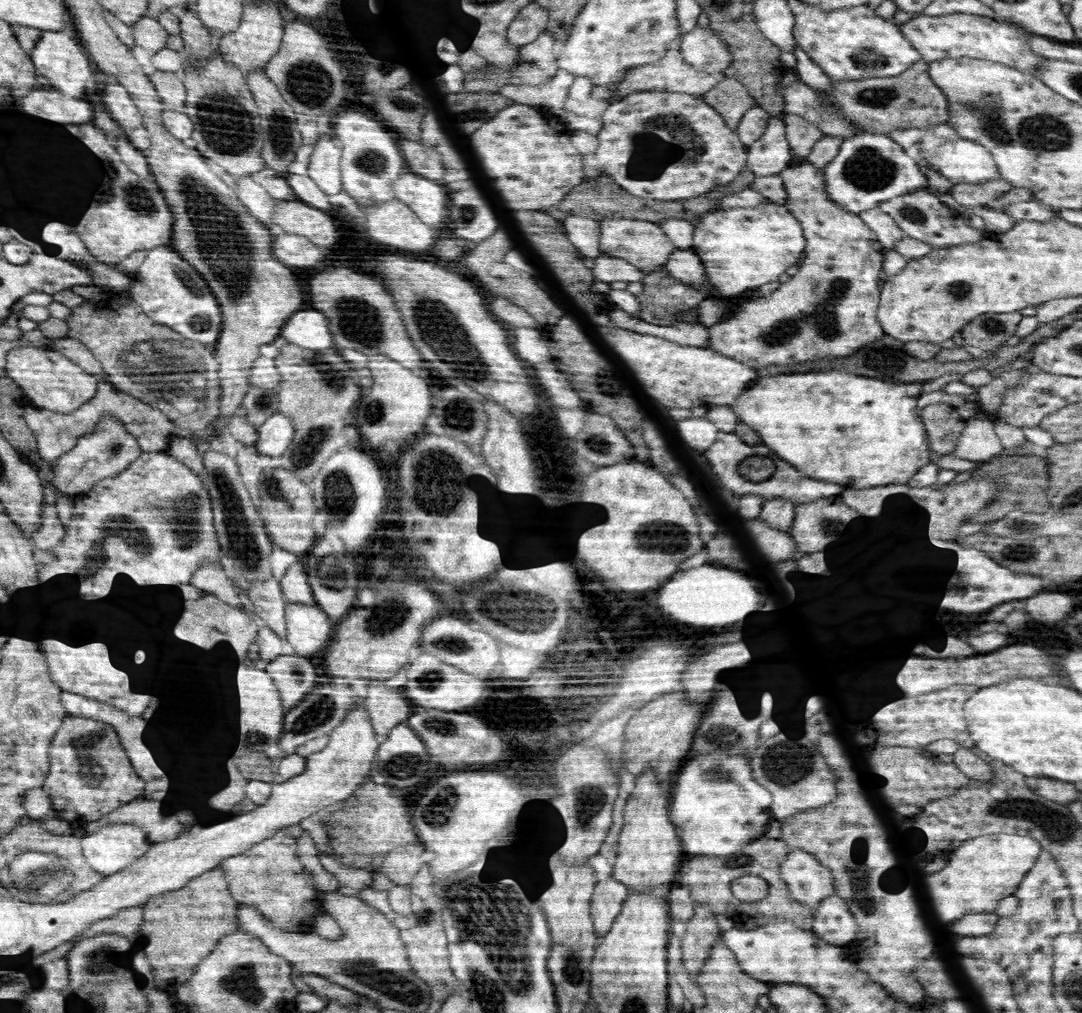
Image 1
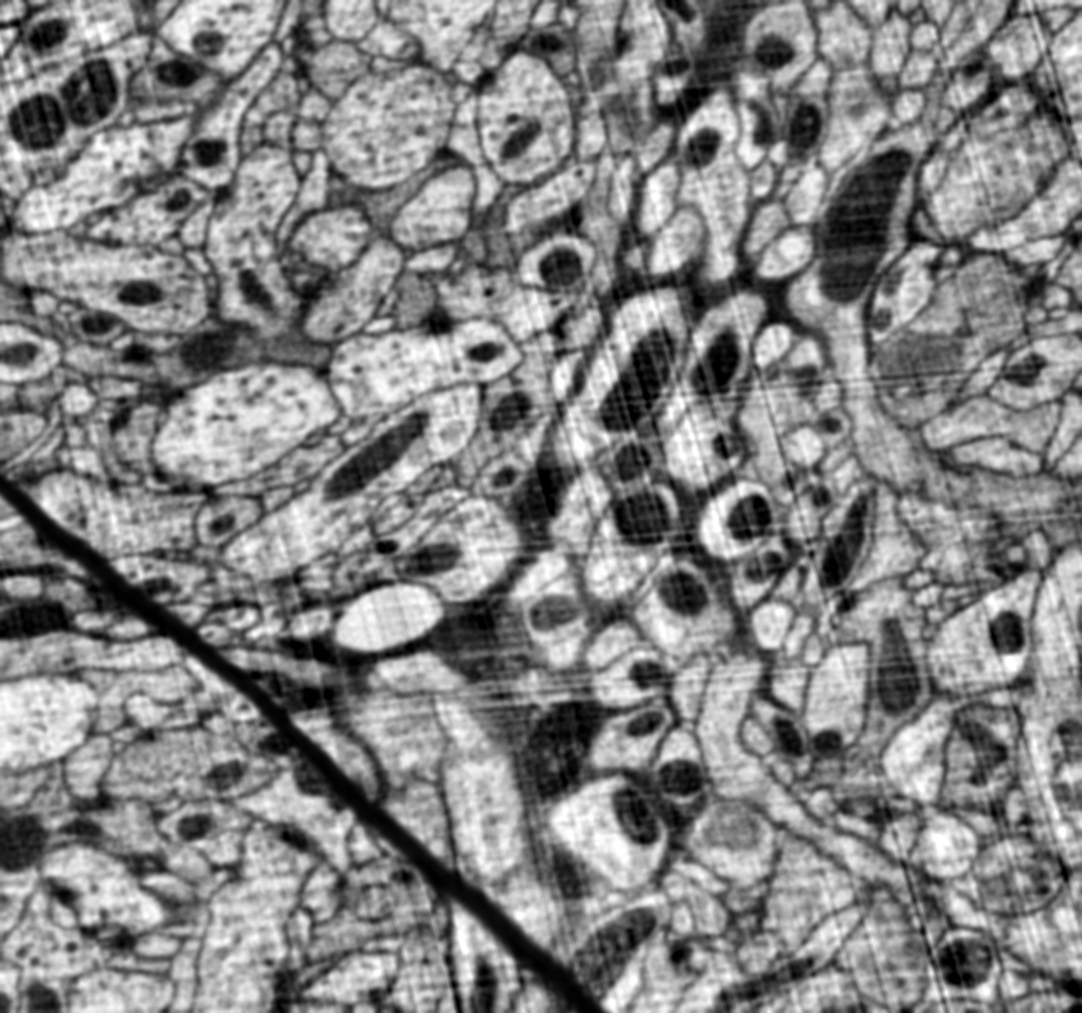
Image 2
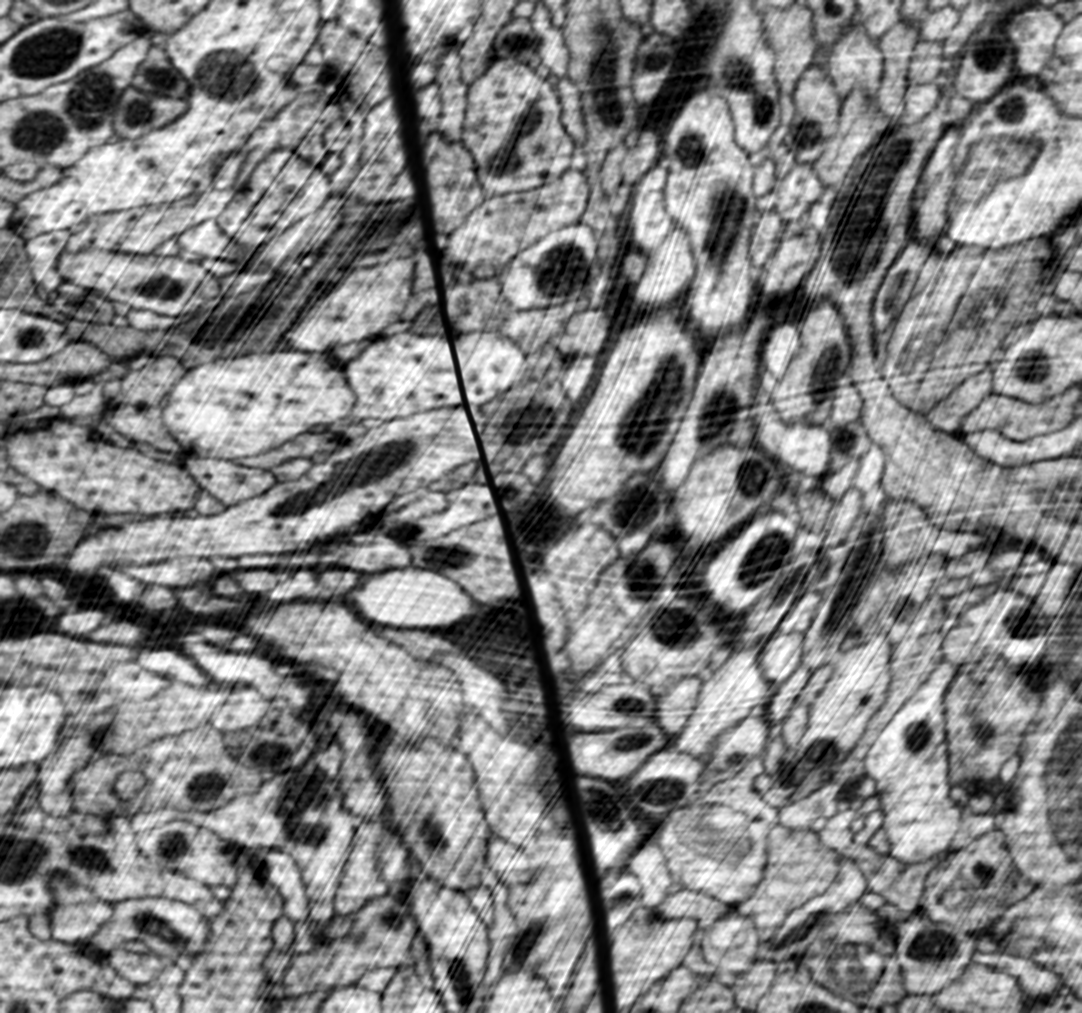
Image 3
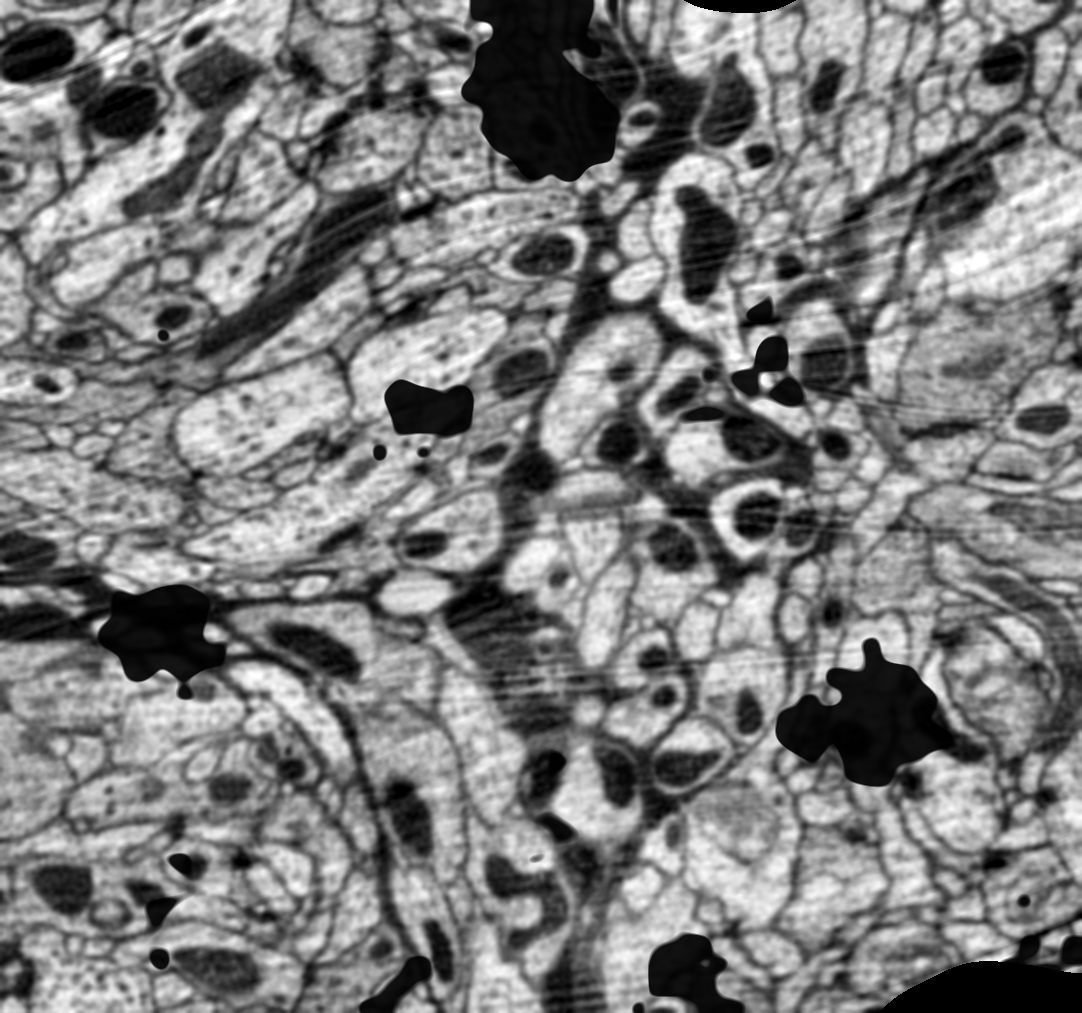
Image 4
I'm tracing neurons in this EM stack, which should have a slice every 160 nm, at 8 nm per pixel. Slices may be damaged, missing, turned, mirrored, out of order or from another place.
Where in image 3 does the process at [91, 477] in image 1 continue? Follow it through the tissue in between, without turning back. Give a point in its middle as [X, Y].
[988, 445]

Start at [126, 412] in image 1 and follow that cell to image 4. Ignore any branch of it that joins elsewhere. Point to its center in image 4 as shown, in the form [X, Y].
[1010, 459]

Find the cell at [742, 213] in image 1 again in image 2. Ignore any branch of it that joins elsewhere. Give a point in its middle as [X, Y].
[333, 239]

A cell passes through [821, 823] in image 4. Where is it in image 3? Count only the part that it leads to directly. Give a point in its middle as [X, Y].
[800, 815]

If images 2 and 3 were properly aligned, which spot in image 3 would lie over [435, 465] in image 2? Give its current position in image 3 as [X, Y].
[460, 470]

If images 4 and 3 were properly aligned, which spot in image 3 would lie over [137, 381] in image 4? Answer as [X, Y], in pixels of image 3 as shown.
[142, 340]

